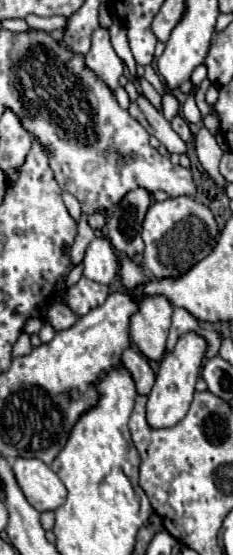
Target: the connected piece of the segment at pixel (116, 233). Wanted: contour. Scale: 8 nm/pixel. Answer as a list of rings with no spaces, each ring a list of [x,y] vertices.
[[[143,188],[129,192],[107,218],[107,238],[113,248],[127,256],[129,260],[143,262],[143,240],[141,240],[141,222],[151,206],[151,194]]]

